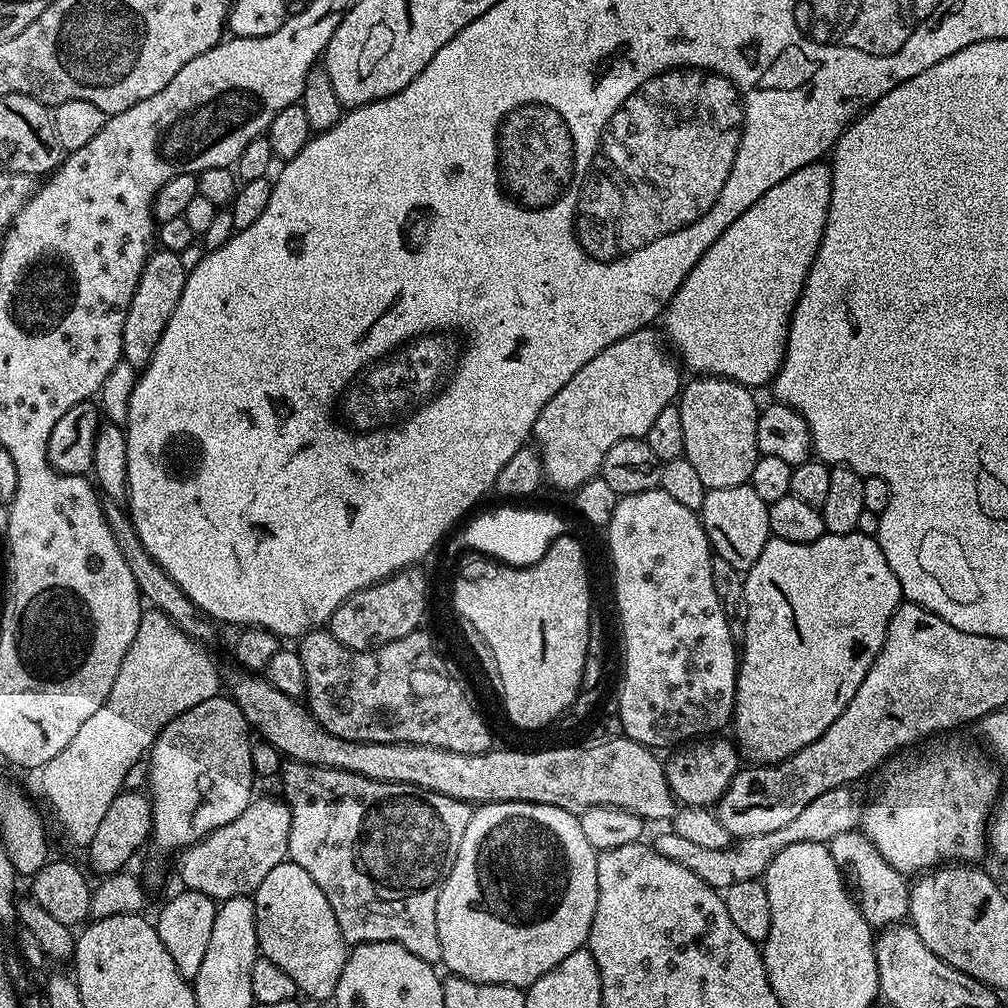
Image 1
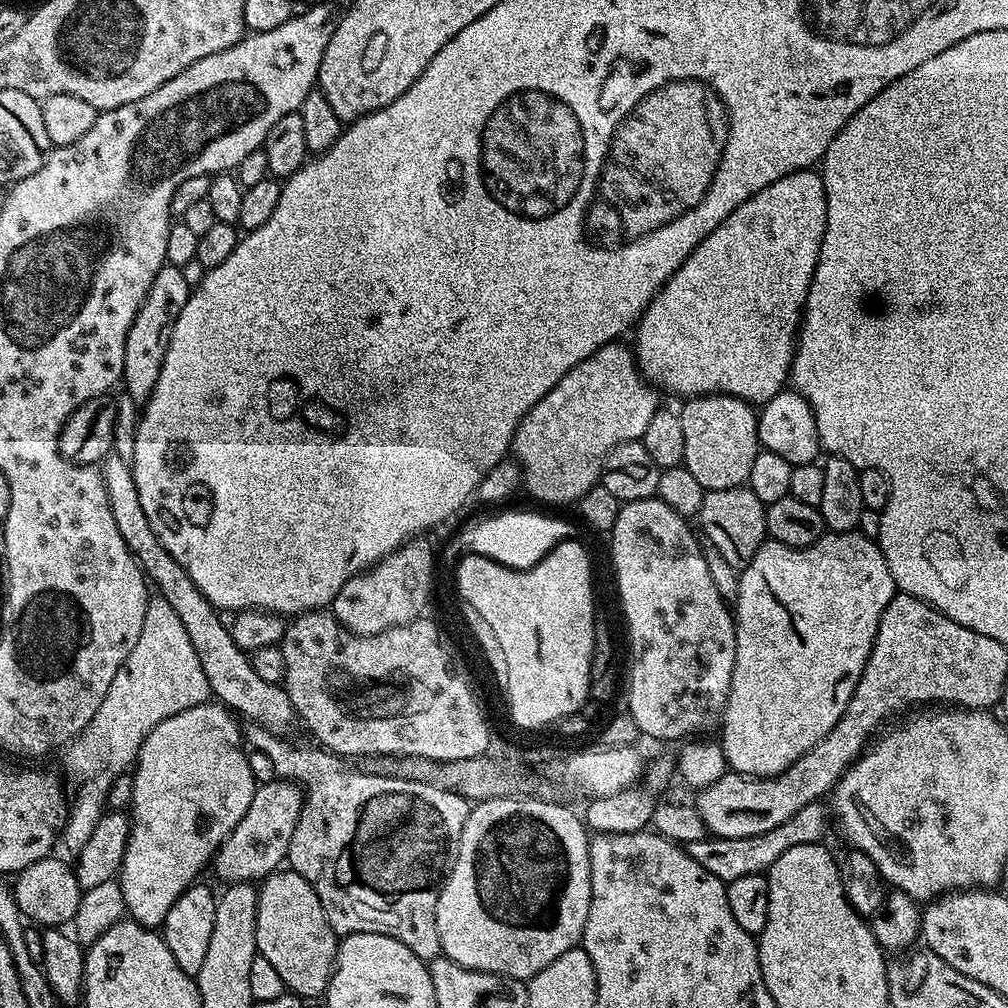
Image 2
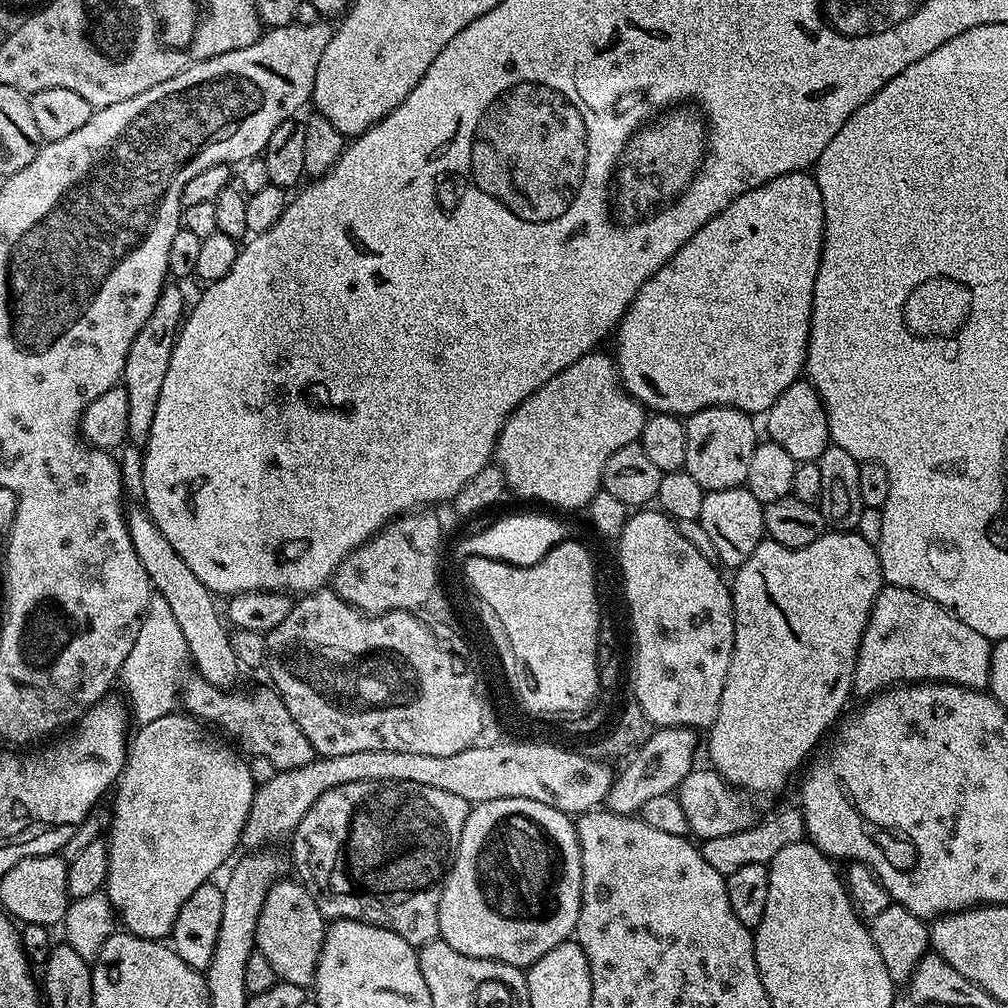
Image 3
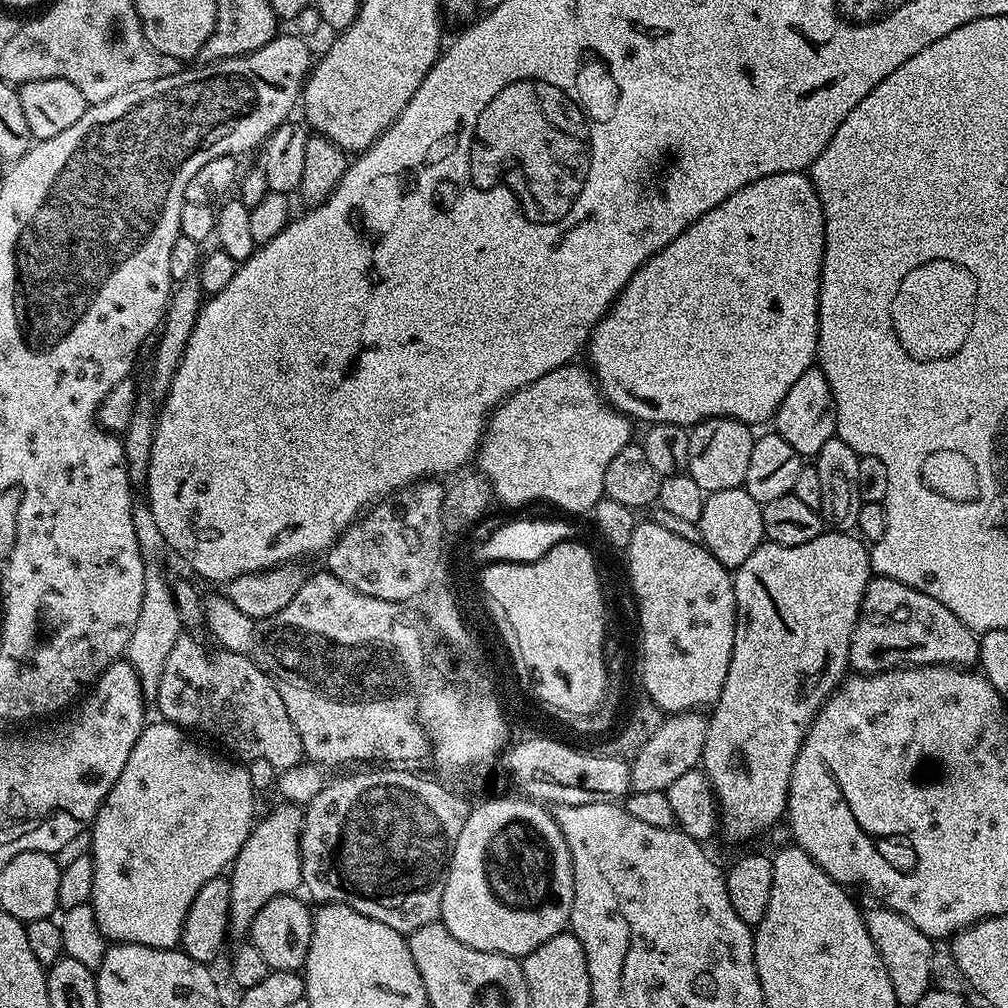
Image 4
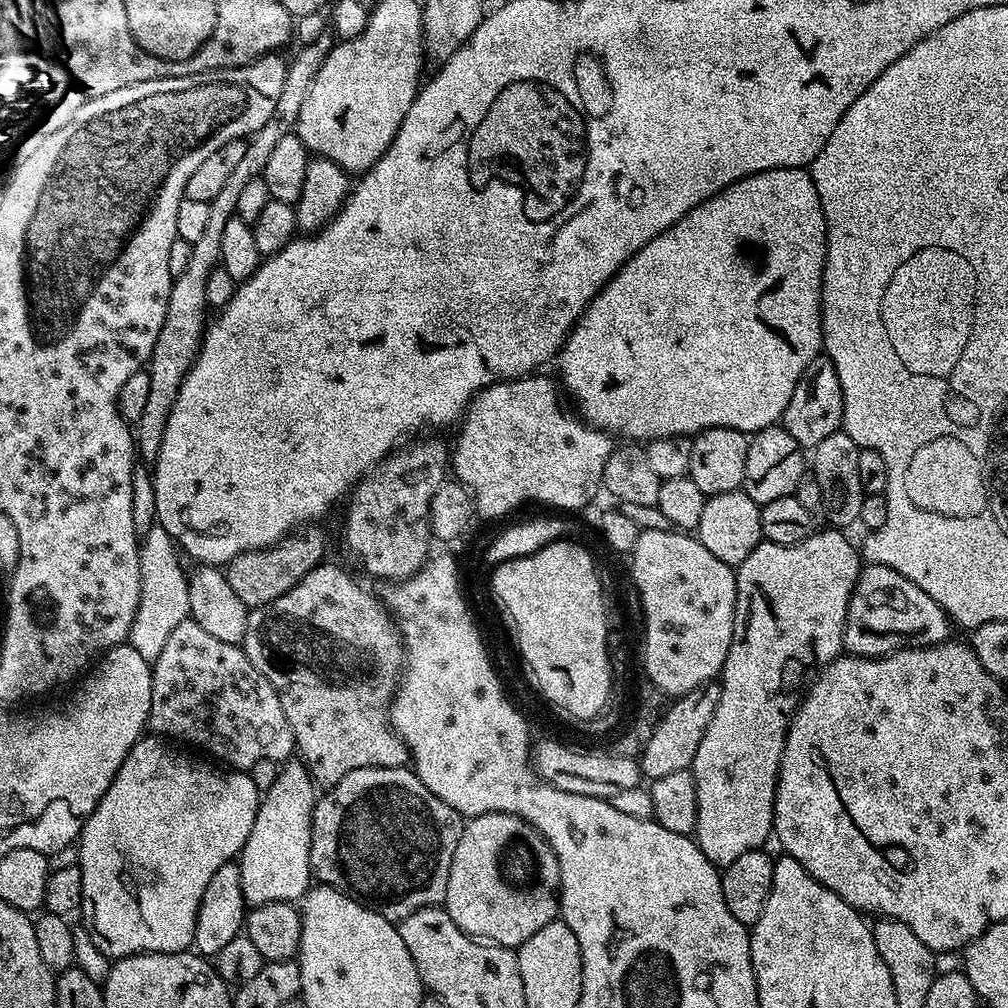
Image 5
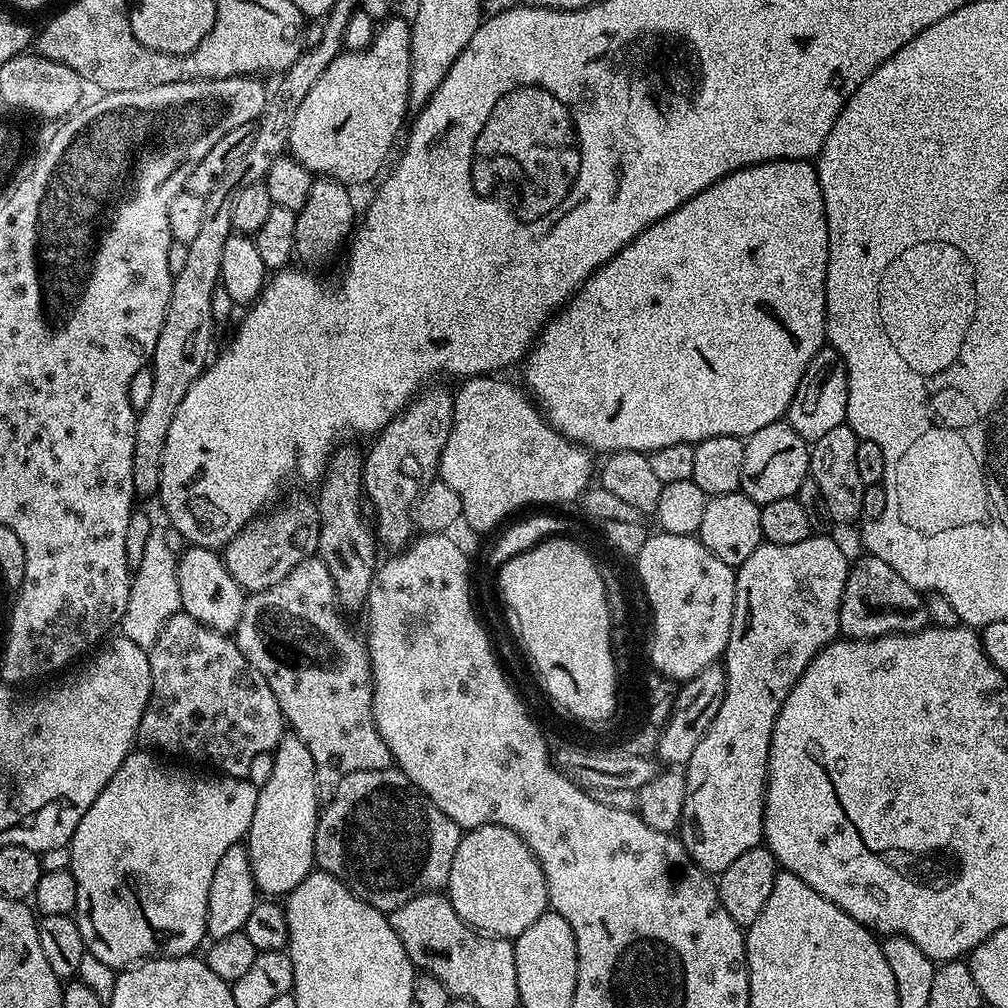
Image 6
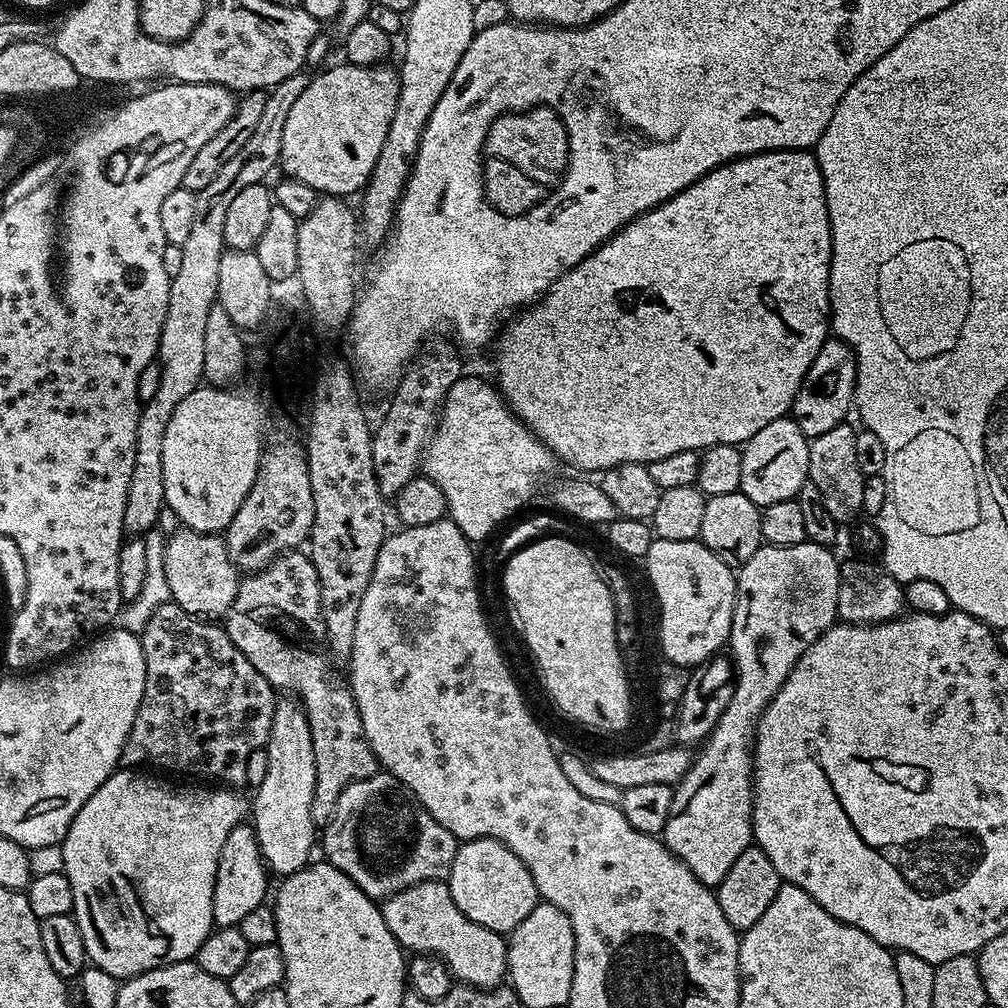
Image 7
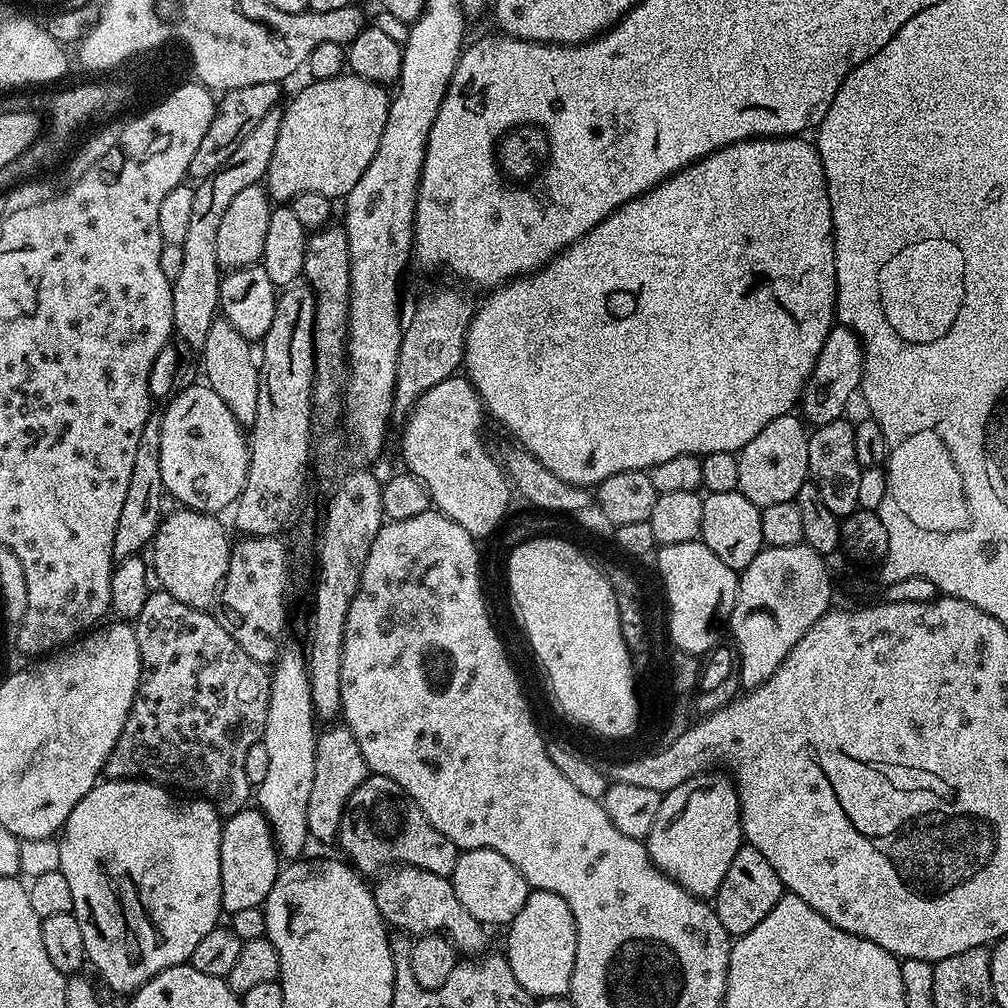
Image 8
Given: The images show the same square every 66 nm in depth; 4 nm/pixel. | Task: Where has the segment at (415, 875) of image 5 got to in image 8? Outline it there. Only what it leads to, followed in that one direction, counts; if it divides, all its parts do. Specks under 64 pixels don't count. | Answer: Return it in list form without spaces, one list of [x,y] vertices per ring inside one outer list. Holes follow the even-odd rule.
[[[369,774],[349,798],[348,808],[351,814],[342,818],[338,845],[348,855],[347,863],[352,863],[351,867],[357,873],[379,873],[389,866],[407,866],[451,877],[458,849],[450,838],[446,838],[446,834],[438,834],[438,830],[430,826],[426,814],[422,814],[422,810],[398,786],[398,782]]]

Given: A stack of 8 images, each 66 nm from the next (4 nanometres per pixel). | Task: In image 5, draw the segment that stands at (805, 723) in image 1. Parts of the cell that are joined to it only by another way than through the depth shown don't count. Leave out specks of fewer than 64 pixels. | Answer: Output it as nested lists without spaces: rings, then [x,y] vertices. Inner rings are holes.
[[[827,530],[828,532],[813,531],[802,542],[797,544],[775,544],[764,540],[736,569],[736,609],[734,610],[734,630],[732,631],[732,645],[726,654],[724,670],[719,677],[720,697],[718,706],[710,718],[710,726],[706,726],[706,734],[702,734],[702,742],[698,742],[698,750],[694,754],[694,762],[691,766],[694,786],[696,787],[696,830],[694,839],[702,854],[711,864],[727,866],[734,862],[734,858],[742,858],[742,854],[765,847],[764,843],[773,835],[772,819],[774,818],[774,798],[776,797],[776,783],[780,777],[780,763],[784,753],[784,743],[788,733],[788,724],[792,721],[792,714],[796,711],[801,699],[802,689],[805,687],[804,675],[815,664],[827,666],[844,652],[844,623],[848,613],[848,603],[852,597],[854,586],[860,577],[862,556],[856,548],[847,540],[845,533],[840,530]]]

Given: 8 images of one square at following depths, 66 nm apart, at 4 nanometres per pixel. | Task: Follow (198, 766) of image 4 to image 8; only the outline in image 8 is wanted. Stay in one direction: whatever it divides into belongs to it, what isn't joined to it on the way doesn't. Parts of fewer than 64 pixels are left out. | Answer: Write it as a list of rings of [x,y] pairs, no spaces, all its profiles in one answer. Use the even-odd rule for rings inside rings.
[[[101,779],[70,810],[70,818],[66,818],[64,827],[58,836],[61,850],[59,872],[66,878],[70,890],[74,894],[72,911],[78,918],[78,926],[82,926],[82,938],[86,942],[86,960],[89,965],[100,971],[100,976],[116,992],[131,994],[137,992],[150,978],[162,974],[162,970],[173,968],[179,964],[187,964],[192,959],[198,942],[210,934],[221,923],[222,909],[222,866],[220,865],[220,843],[222,842],[222,816],[217,805],[203,798],[181,798],[173,794],[163,784],[153,784],[151,780],[110,780]]]

